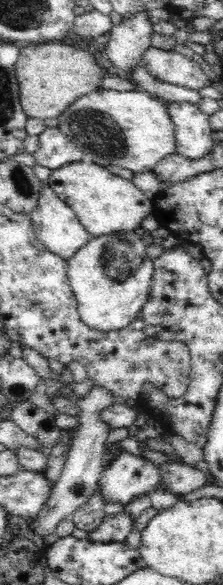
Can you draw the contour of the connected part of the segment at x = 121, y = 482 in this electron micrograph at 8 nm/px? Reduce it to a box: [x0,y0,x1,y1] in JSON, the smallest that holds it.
[97,452,161,506]

